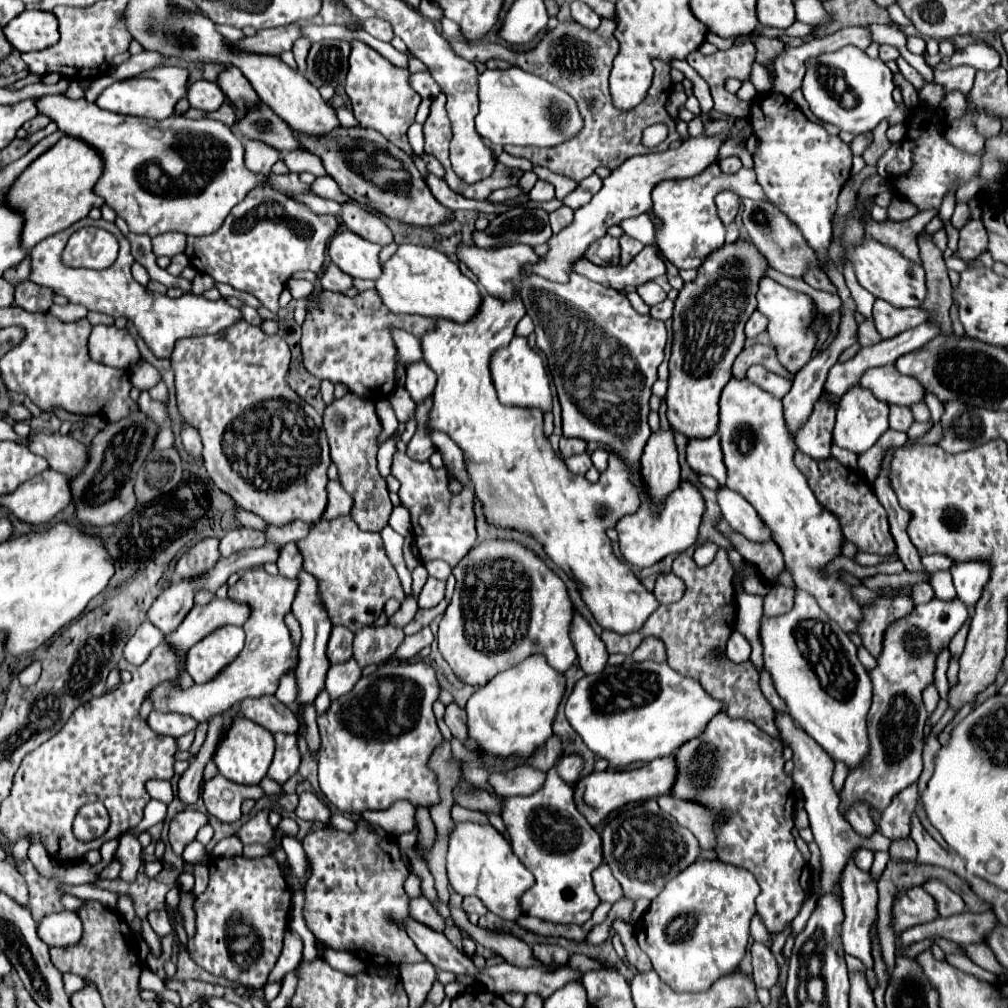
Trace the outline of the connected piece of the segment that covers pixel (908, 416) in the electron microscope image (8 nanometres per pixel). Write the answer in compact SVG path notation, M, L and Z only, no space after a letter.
M893 405L891 413L889 413L889 423L891 423L891 429L907 431L913 425L913 413L911 413L911 409L909 407Z

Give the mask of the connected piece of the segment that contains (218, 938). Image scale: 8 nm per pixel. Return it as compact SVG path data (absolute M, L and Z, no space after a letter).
M245 855L233 859L209 861L209 887L195 901L197 935L195 947L187 947L191 959L211 975L225 975L251 987L265 987L289 929L291 889L281 869L271 857L249 859Z

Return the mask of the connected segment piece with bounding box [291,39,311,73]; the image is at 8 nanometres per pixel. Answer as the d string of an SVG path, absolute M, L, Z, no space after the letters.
M297 39L297 41L293 43L293 49L291 49L301 73L305 71L305 57L307 57L307 53L309 53L309 47L311 47L309 39Z

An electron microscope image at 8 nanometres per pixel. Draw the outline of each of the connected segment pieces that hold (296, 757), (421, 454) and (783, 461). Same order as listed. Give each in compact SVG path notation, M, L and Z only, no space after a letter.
M275 733L275 757L269 765L267 775L277 781L285 783L299 767L301 755L297 751L297 735L287 735L287 733Z
M431 399L425 401L425 405L417 407L415 415L417 415L419 427L417 427L417 433L413 435L413 439L407 445L407 455L413 457L413 459L417 459L417 461L427 461L429 455L435 451L433 443L429 439L429 431L425 429L425 413L429 413L429 405L431 405Z
M731 377L721 393L721 423L719 437L727 465L729 489L743 495L759 513L759 517L773 531L773 541L781 547L785 565L791 569L795 585L813 595L819 607L835 621L843 631L855 631L861 607L855 603L849 585L839 581L837 573L823 577L819 571L841 549L841 527L837 519L821 509L813 491L807 485L805 475L795 467L793 437L785 429L781 399L773 397L747 377Z

